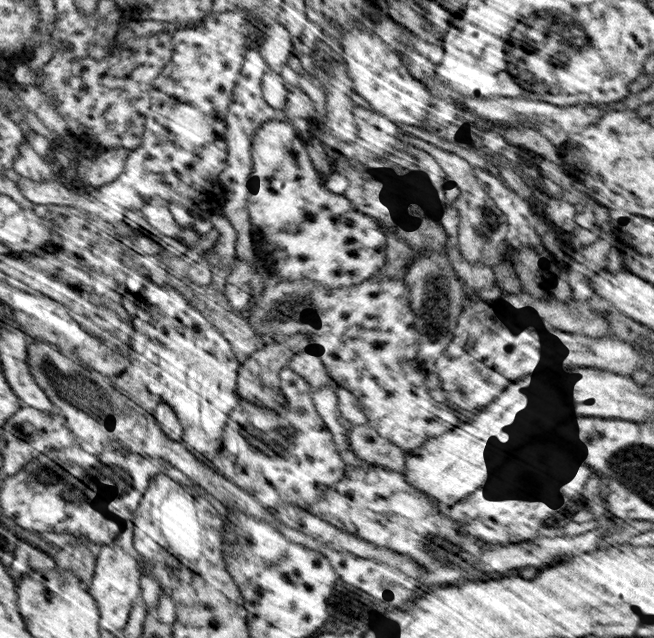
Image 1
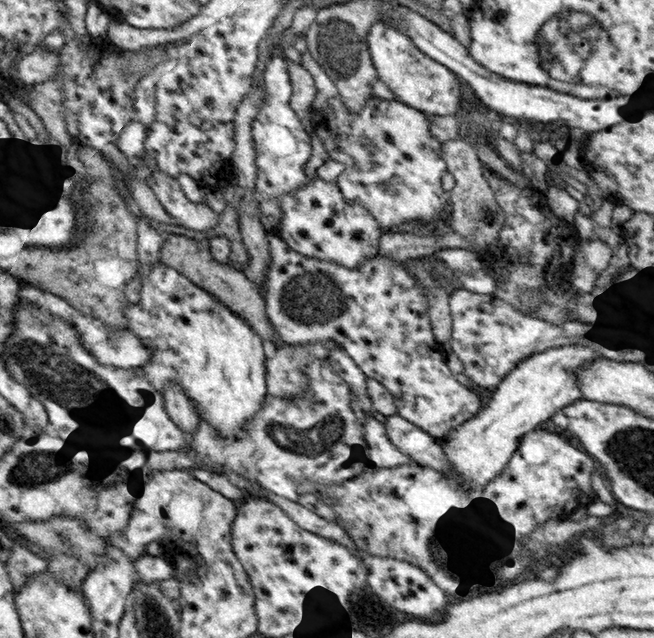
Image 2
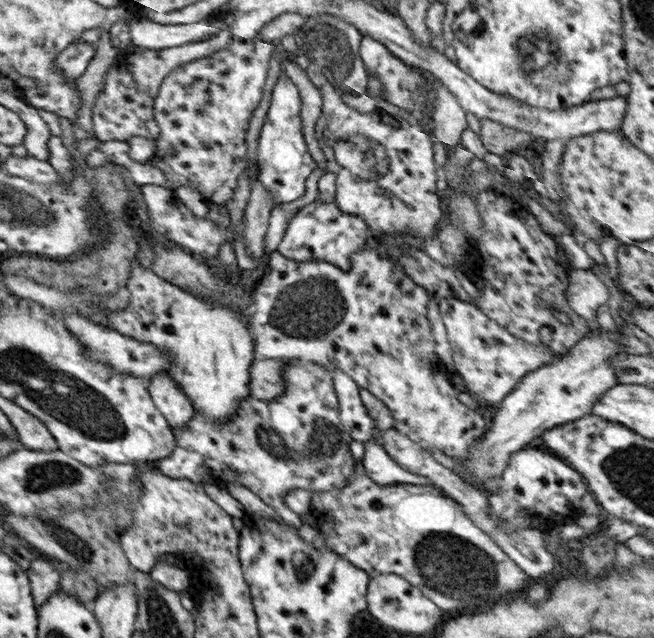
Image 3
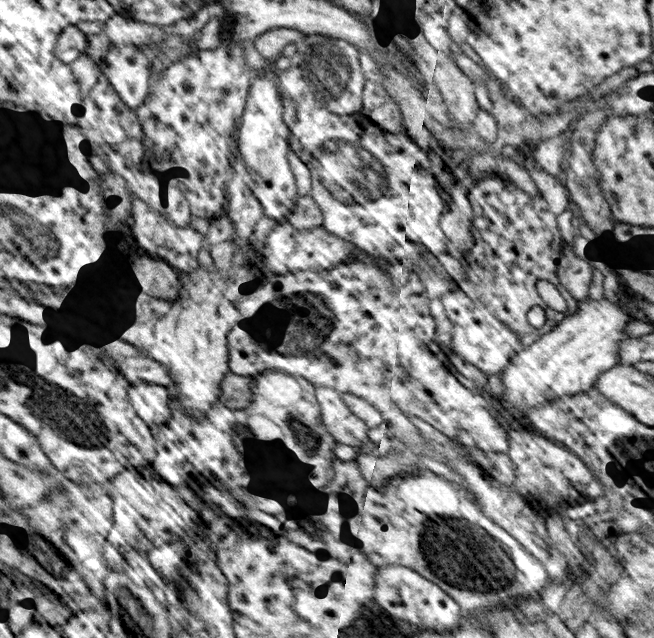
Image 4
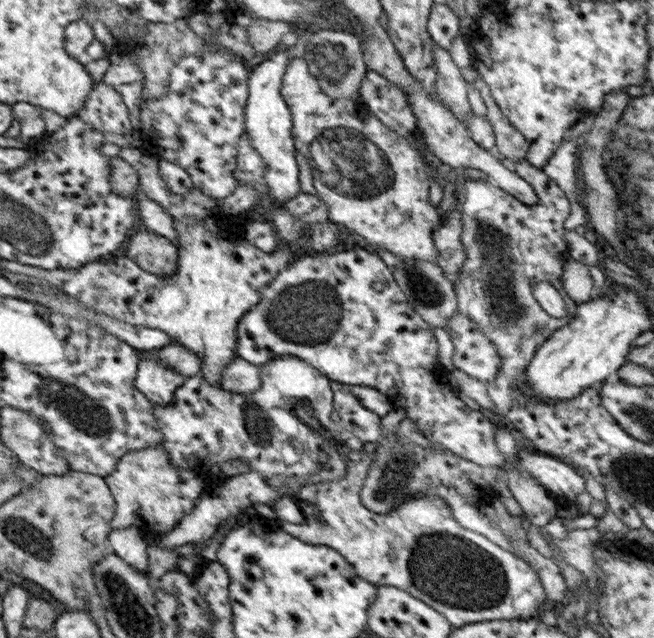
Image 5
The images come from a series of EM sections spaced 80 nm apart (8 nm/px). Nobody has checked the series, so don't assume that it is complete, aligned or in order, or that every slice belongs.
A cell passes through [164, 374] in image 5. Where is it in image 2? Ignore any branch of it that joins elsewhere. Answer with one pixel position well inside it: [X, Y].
[181, 411]

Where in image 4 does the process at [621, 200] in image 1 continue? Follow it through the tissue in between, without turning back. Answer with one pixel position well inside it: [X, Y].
[642, 174]

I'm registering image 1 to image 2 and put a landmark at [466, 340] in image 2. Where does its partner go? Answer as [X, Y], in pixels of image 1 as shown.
[458, 357]

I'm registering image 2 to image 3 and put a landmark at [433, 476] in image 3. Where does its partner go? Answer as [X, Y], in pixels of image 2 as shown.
[438, 460]

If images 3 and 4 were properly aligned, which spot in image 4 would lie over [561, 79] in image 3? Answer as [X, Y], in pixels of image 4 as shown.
[588, 58]

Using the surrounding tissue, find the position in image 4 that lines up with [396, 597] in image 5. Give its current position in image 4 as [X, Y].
[410, 582]

